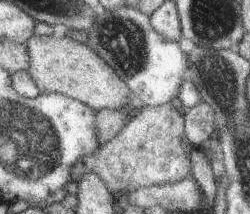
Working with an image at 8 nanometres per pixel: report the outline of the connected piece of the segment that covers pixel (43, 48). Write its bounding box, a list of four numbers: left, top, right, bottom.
[25,35,137,111]

